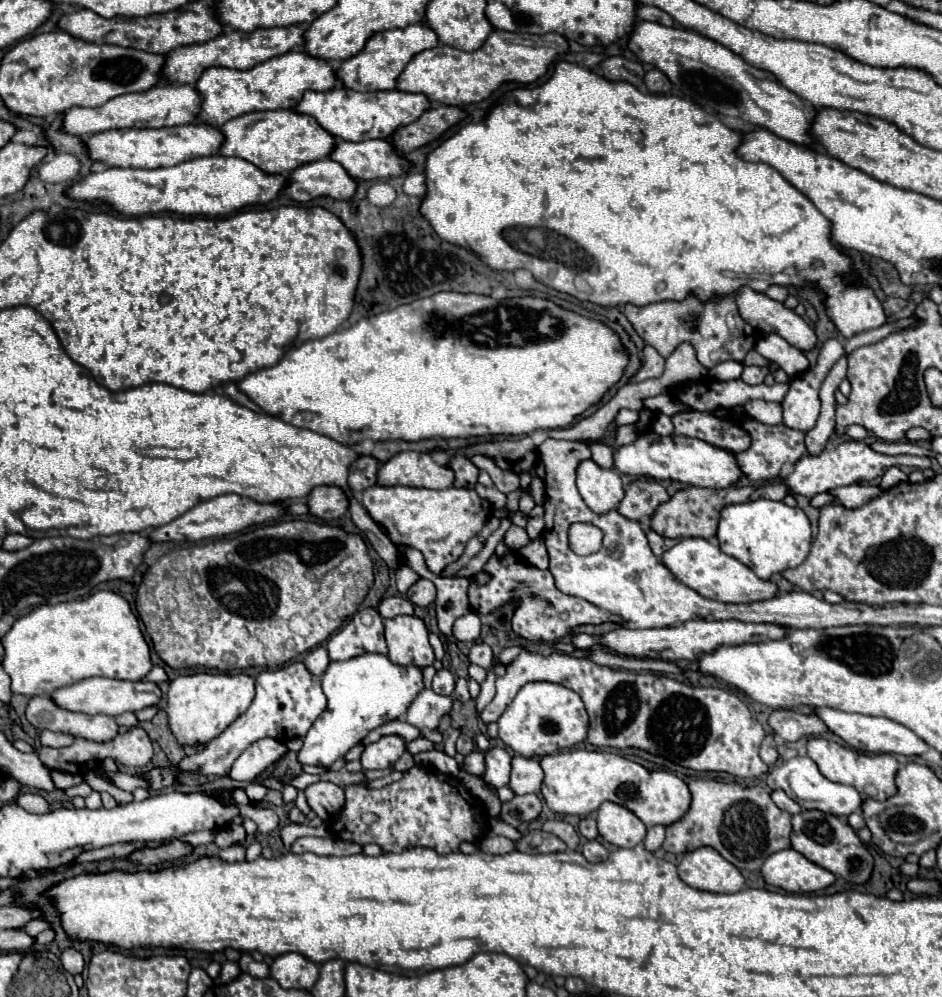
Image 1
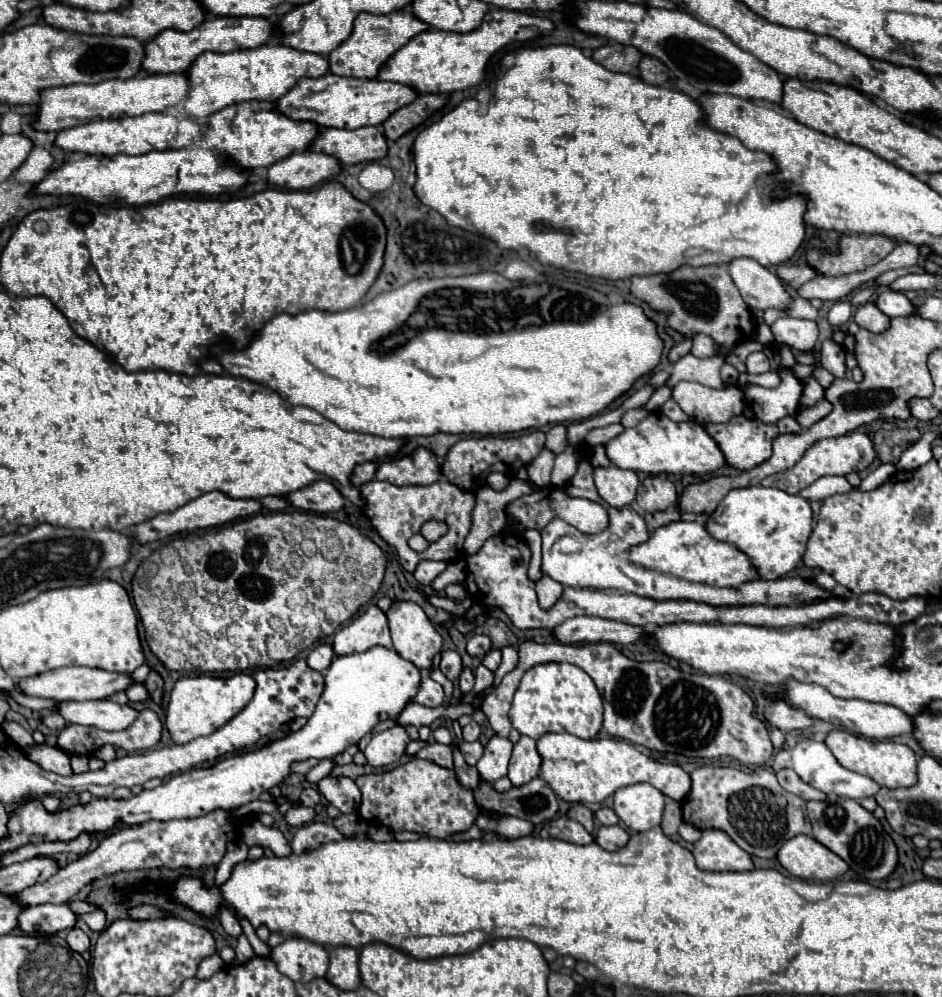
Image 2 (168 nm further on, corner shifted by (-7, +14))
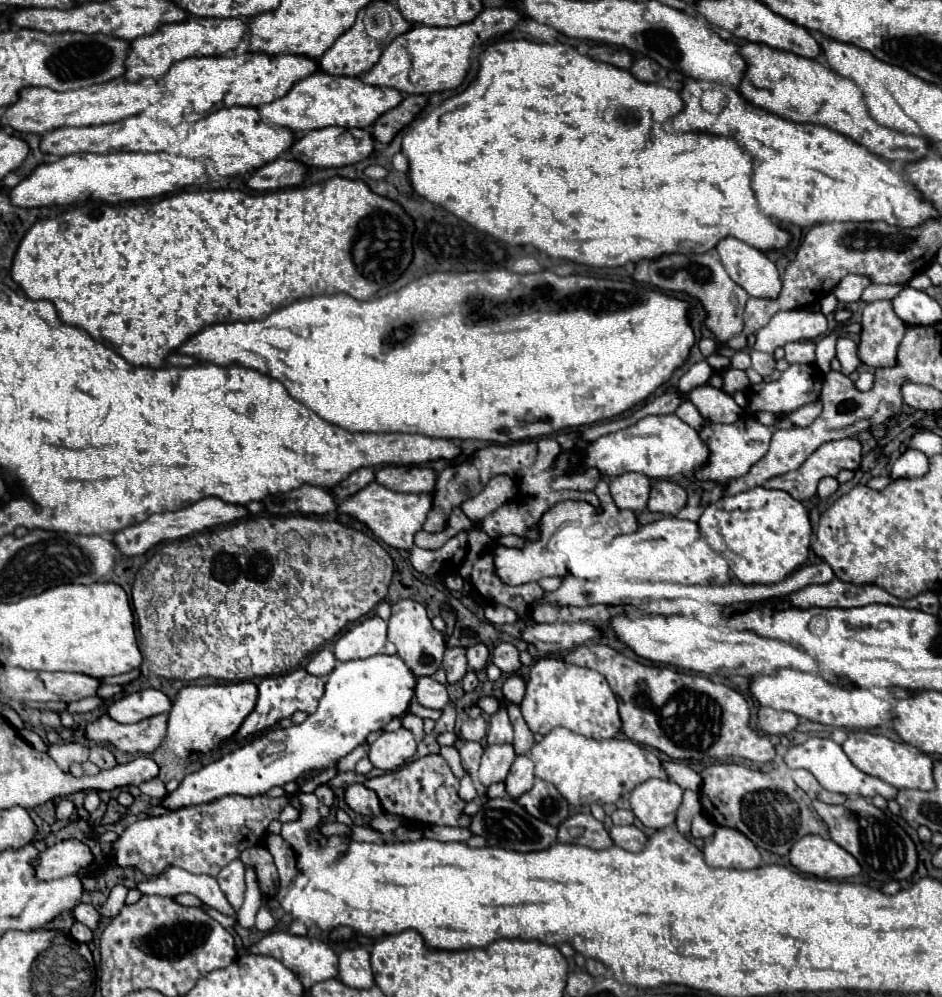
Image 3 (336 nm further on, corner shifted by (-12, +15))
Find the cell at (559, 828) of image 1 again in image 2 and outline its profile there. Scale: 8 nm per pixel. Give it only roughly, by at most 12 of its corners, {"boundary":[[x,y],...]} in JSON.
{"boundary":[[575,804],[567,816],[581,822],[587,832],[595,828],[595,816],[587,806]]}

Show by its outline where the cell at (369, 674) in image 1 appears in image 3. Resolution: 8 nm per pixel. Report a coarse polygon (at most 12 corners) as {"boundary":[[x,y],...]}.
{"boundary":[[398,655],[336,663],[316,713],[188,773],[162,807],[264,795],[408,711]]}

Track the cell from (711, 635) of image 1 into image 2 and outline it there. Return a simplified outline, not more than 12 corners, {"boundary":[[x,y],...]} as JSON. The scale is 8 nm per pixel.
{"boundary":[[575,616],[555,626],[561,644],[633,644],[639,626]]}

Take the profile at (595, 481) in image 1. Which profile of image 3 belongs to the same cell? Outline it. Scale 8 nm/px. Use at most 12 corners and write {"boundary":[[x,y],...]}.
{"boundary":[[642,473],[610,477],[620,509],[642,511],[650,479]]}

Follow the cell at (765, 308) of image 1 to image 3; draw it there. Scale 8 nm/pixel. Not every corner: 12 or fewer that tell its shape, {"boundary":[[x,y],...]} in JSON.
{"boundary":[[716,245],[728,275],[750,295],[776,299],[782,281],[758,249]]}

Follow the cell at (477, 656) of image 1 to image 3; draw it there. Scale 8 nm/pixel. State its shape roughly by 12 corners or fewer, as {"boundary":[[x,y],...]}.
{"boundary":[[484,643],[468,647],[468,665],[472,669],[486,667],[490,651]]}

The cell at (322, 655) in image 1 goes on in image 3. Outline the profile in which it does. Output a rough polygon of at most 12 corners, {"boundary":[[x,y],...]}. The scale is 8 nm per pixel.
{"boundary":[[322,649],[310,659],[306,671],[324,677],[336,665],[334,653]]}

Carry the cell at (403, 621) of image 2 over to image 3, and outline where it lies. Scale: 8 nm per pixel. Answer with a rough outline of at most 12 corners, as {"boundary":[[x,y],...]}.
{"boundary":[[414,599],[392,605],[388,639],[420,675],[442,665],[444,637]]}

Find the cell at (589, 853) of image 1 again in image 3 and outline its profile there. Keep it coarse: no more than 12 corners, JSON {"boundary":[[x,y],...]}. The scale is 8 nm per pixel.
{"boundary":[[634,825],[610,829],[614,845],[642,851],[646,835]]}

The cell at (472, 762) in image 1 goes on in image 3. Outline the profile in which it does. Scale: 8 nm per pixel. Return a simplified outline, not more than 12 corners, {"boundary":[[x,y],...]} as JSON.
{"boundary":[[464,741],[460,749],[464,769],[476,775],[482,753],[480,743]]}

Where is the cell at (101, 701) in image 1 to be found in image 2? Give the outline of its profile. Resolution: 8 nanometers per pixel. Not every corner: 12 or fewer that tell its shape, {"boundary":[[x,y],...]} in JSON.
{"boundary":[[67,666],[15,682],[23,694],[103,700],[133,684],[127,674]]}

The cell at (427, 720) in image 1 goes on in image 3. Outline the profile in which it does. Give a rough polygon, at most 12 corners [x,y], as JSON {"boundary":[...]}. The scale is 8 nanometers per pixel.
{"boundary":[[420,677],[416,699],[424,707],[444,709],[446,685]]}

